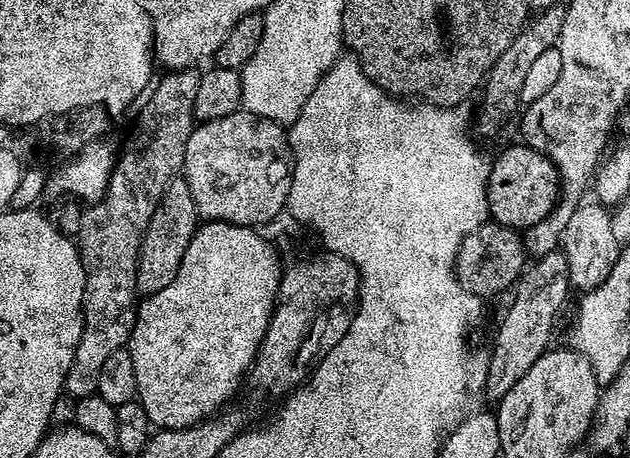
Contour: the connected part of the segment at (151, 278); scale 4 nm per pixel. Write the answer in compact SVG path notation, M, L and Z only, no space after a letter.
M178 176L168 184L155 212L151 216L151 224L147 224L147 232L141 241L141 251L137 261L137 292L148 296L167 288L171 280L175 280L175 272L179 272L179 264L183 264L183 252L187 252L187 244L191 244L191 236L199 225L199 215L192 199L191 189L184 177Z

